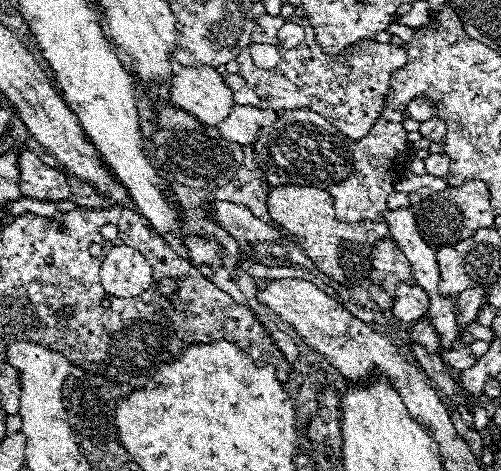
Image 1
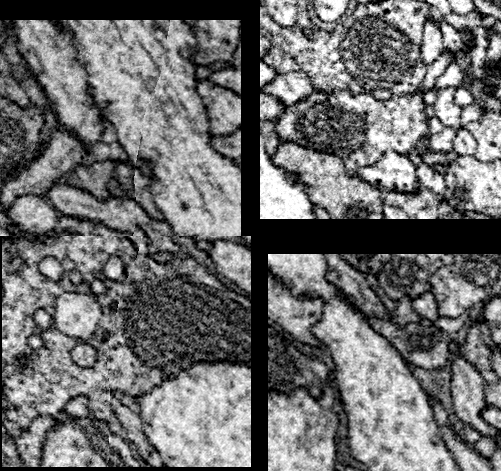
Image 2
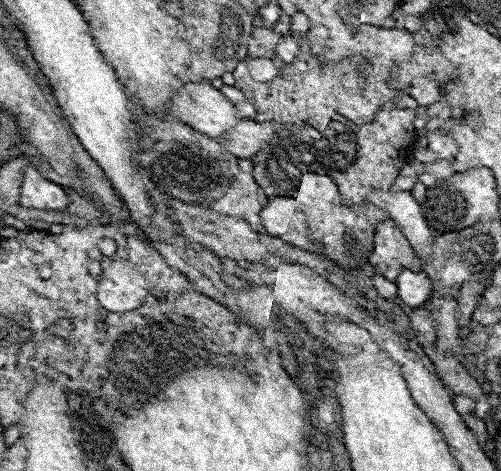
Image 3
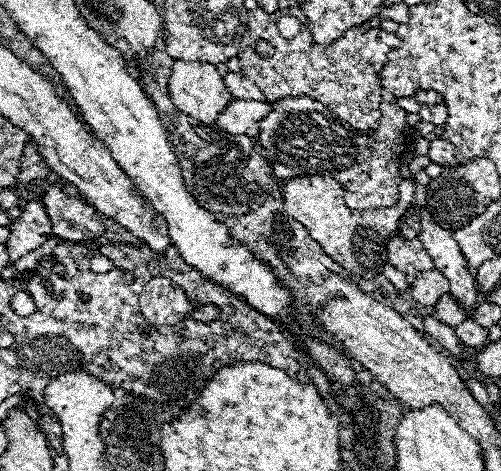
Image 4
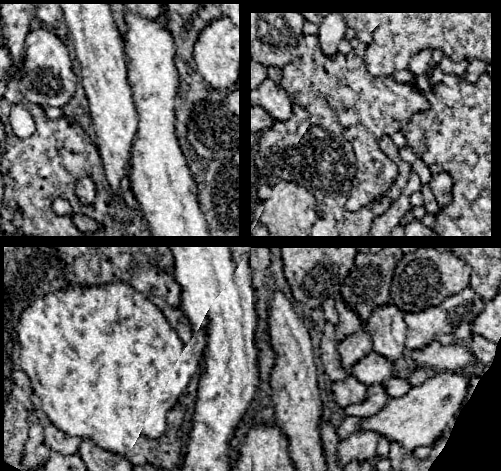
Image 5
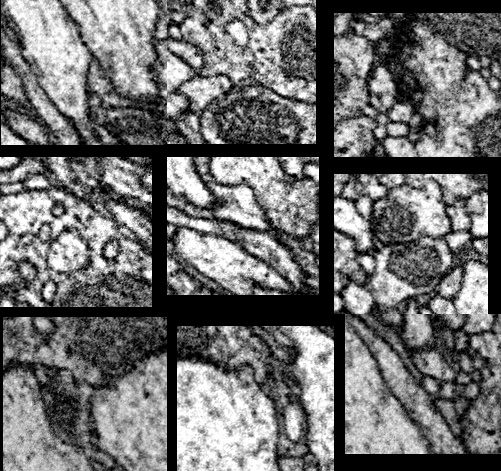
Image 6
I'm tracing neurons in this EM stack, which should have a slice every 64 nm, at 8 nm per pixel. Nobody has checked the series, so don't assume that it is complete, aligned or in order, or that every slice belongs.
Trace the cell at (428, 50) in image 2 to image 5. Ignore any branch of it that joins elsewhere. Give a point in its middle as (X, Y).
(442, 185)

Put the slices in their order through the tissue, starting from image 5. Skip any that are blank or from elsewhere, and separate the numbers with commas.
5, 4, 1, 3, 6, 2

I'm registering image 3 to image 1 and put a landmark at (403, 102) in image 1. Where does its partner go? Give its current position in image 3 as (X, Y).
(406, 88)

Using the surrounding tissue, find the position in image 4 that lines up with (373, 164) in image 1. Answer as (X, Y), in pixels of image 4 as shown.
(381, 149)

